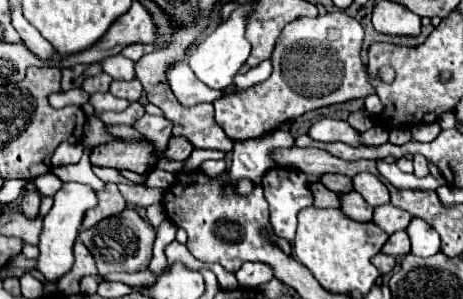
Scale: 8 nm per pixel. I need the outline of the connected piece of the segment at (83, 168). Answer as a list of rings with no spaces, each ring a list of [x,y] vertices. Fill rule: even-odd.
[[[85,146],[85,154],[83,154],[83,158],[81,158],[77,164],[53,168],[53,174],[55,174],[59,180],[63,180],[63,182],[69,182],[69,180],[87,182],[87,184],[93,184],[95,190],[103,190],[105,184],[93,174],[93,168],[91,168],[91,162],[89,162],[89,152],[91,152],[91,148]]]

